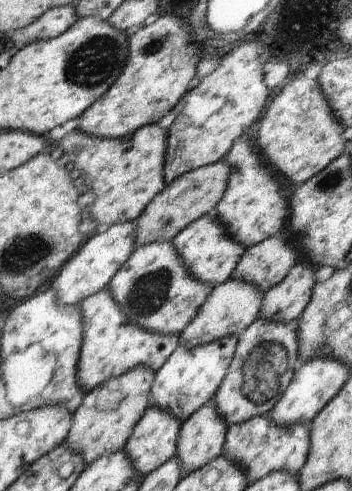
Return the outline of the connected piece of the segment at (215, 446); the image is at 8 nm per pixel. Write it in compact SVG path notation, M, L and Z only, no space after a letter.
M212 402L205 404L181 423L174 457L180 463L183 475L201 469L222 455L227 430L228 427L222 422Z

